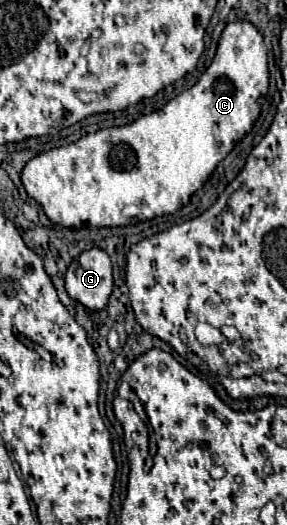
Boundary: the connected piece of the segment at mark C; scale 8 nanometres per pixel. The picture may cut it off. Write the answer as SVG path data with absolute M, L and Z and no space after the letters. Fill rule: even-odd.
M249 21L229 23L221 35L213 63L191 89L171 99L161 111L143 115L131 125L101 129L77 143L33 157L21 171L23 187L43 207L49 221L67 229L81 229L83 225L127 227L159 215L171 215L189 203L191 195L205 185L233 145L251 131L261 113L261 97L267 91L267 47L261 33Z

